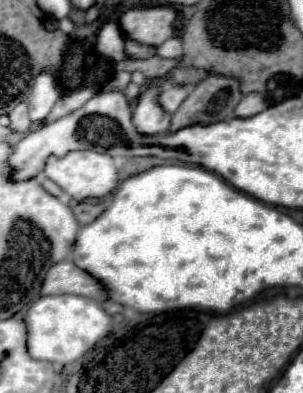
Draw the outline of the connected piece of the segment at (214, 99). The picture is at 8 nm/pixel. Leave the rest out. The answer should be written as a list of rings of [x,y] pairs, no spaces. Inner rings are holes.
[[[209,74],[191,90],[187,100],[173,114],[169,130],[231,118],[233,108],[239,104],[241,98],[243,92],[239,78]]]

